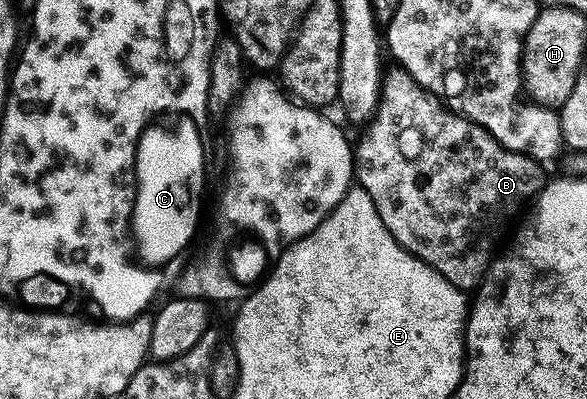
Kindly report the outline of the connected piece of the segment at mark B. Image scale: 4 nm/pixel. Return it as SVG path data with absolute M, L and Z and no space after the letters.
M392 65L393 67L383 72L380 84L380 102L376 104L376 114L372 116L370 122L363 128L364 136L360 139L360 144L354 147L354 179L359 186L370 193L370 201L374 201L374 209L378 209L378 217L382 217L382 225L390 229L390 233L412 255L417 255L423 263L429 263L435 271L442 273L446 281L450 281L461 291L468 293L479 288L484 282L489 267L497 258L498 250L496 246L504 239L504 234L508 231L508 226L520 215L520 210L531 204L544 189L546 176L543 175L541 164L529 155L524 155L521 151L511 151L506 149L489 133L485 127L480 127L458 111L453 111L439 95L434 95L423 87L410 75L405 67Z

